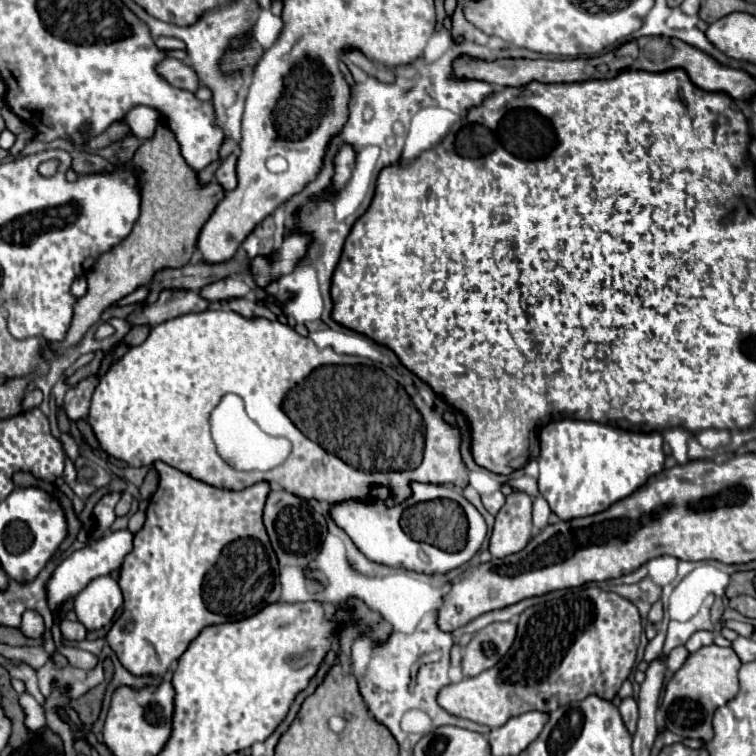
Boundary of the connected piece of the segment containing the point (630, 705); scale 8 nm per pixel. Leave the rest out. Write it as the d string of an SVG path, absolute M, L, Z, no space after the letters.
M632 697L622 699L622 703L620 703L620 715L622 715L622 721L624 721L626 729L630 733L634 733L636 731L636 721L638 721L638 705L636 705L636 701Z

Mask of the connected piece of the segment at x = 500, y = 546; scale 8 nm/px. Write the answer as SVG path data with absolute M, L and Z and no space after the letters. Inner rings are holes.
M522 491L506 497L502 511L496 515L494 531L490 537L492 557L504 559L506 555L522 551L532 537L532 499Z

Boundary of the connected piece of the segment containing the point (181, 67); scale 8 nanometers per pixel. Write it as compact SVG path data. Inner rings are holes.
M166 57L166 59L158 65L158 73L160 73L170 85L174 85L174 87L188 89L188 91L192 91L192 93L200 87L200 81L198 81L196 71L194 71L190 65L182 63L182 61L174 59L174 57Z

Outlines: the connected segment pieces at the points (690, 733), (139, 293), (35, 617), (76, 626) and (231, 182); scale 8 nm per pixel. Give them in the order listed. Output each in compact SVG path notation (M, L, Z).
M708 645L700 651L692 653L686 663L674 673L674 677L668 681L664 689L662 709L666 713L666 727L680 735L680 737L692 737L692 739L704 739L710 741L714 737L712 731L712 715L718 707L726 705L730 699L738 693L738 669L740 659L730 647L716 647Z
M138 287L134 293L130 293L130 295L126 295L120 303L116 303L116 305L128 305L128 303L136 303L136 301L144 301L146 297L148 297L148 293L150 293L150 289L148 287Z
M26 611L26 613L22 615L20 631L22 631L26 637L34 637L34 639L42 637L42 633L44 633L44 621L42 621L40 613L36 613L36 611Z
M64 619L60 627L62 627L62 637L68 639L68 641L82 641L86 637L86 633L88 633L86 627L82 623L78 623L78 621Z
M228 155L222 165L218 167L216 171L216 183L224 189L224 191L232 191L236 187L236 173L234 173L234 167L236 167L236 157L234 155Z

